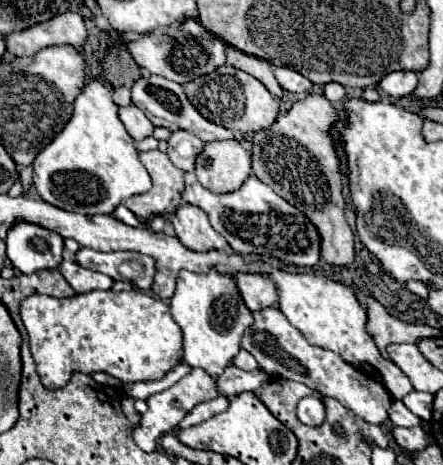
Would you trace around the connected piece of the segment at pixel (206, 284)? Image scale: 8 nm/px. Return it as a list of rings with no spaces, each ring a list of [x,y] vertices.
[[[215,270],[205,276],[193,272],[179,272],[177,288],[169,302],[173,320],[183,330],[183,346],[185,354],[181,358],[183,364],[191,368],[203,368],[209,376],[219,376],[225,366],[237,356],[237,348],[241,344],[241,334],[251,326],[251,312],[243,300],[239,300],[239,292],[235,292],[233,276],[223,276]]]

